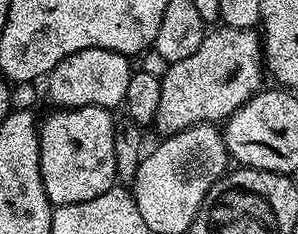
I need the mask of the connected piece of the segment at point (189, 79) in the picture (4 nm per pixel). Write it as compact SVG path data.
M215 26L204 35L197 54L167 64L165 70L167 73L162 73L159 82L161 98L157 102L153 128L169 137L194 124L226 121L264 87L263 41L260 33L250 28Z

